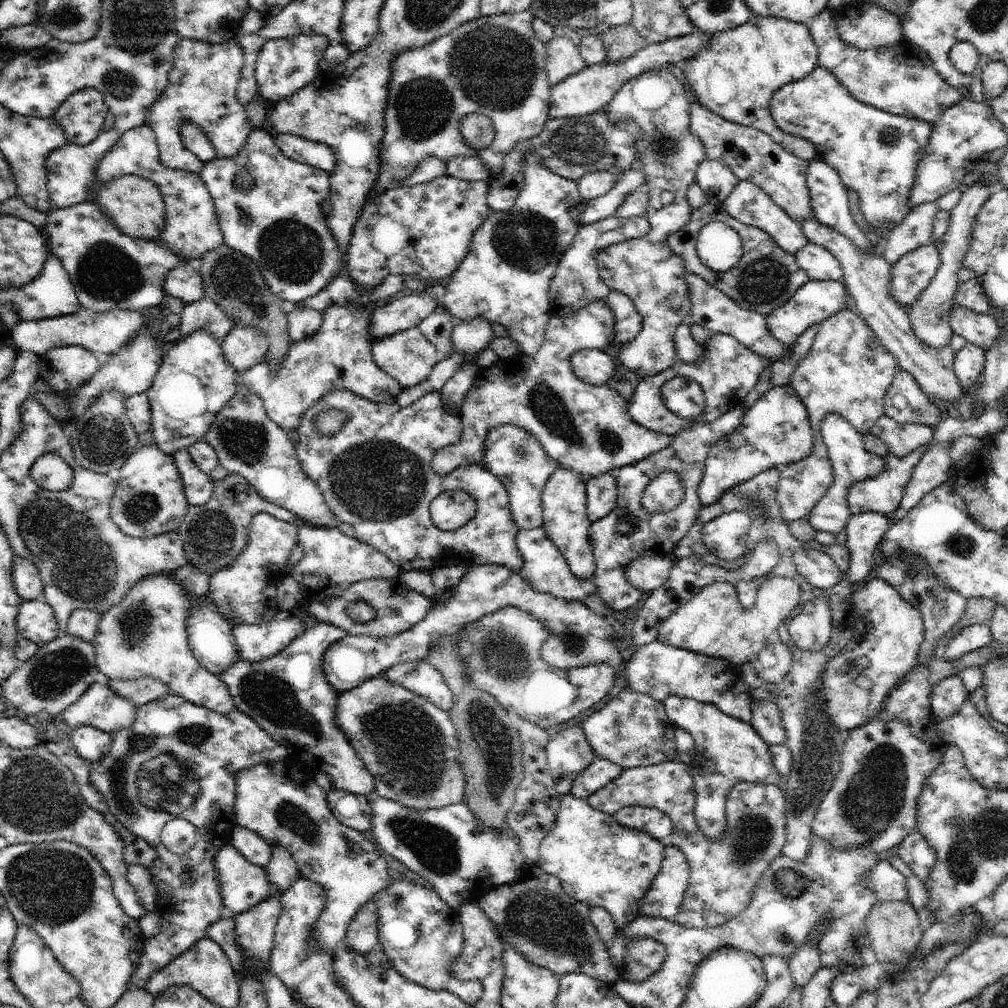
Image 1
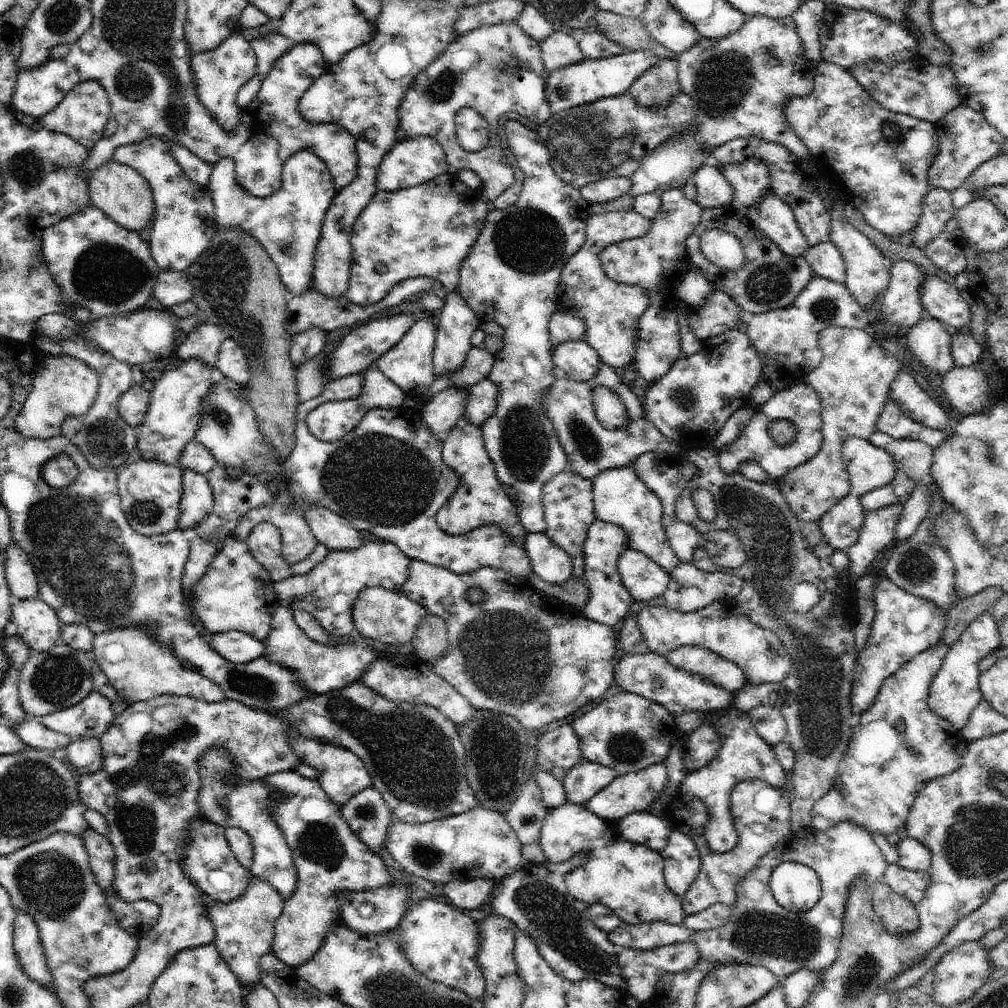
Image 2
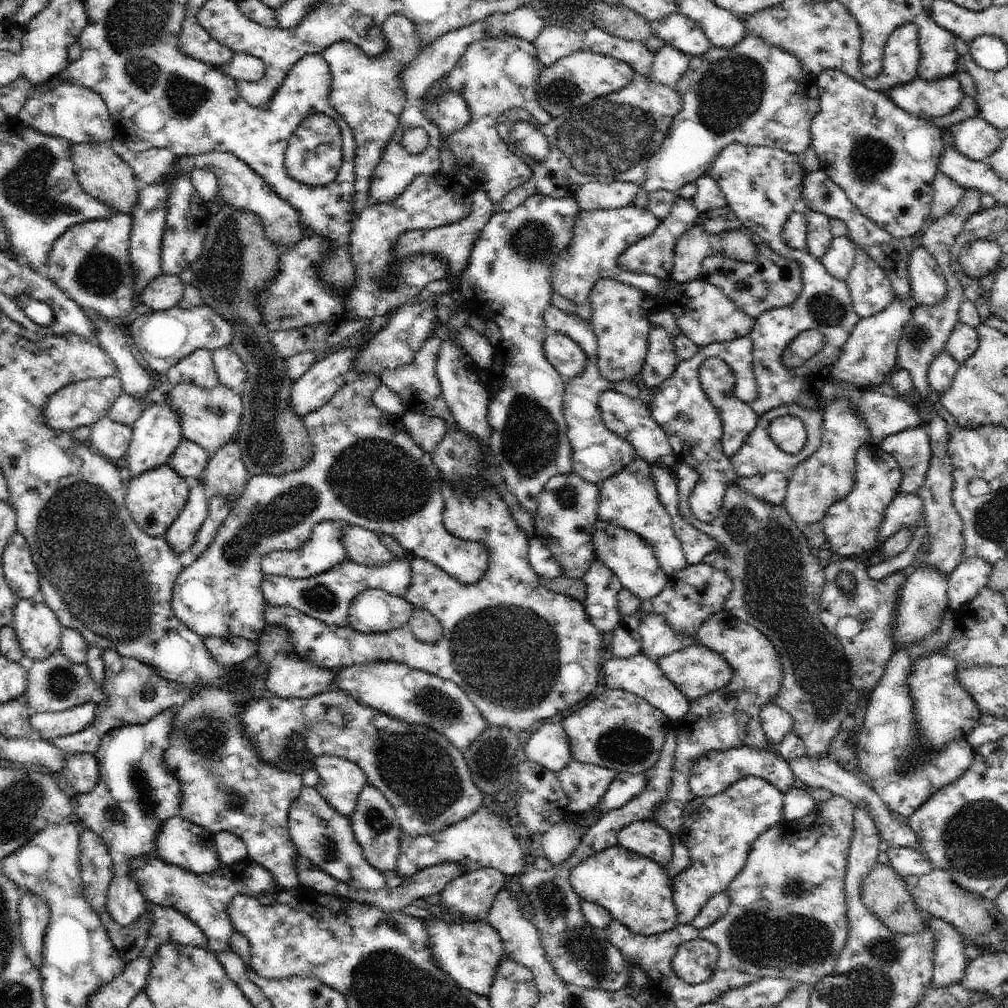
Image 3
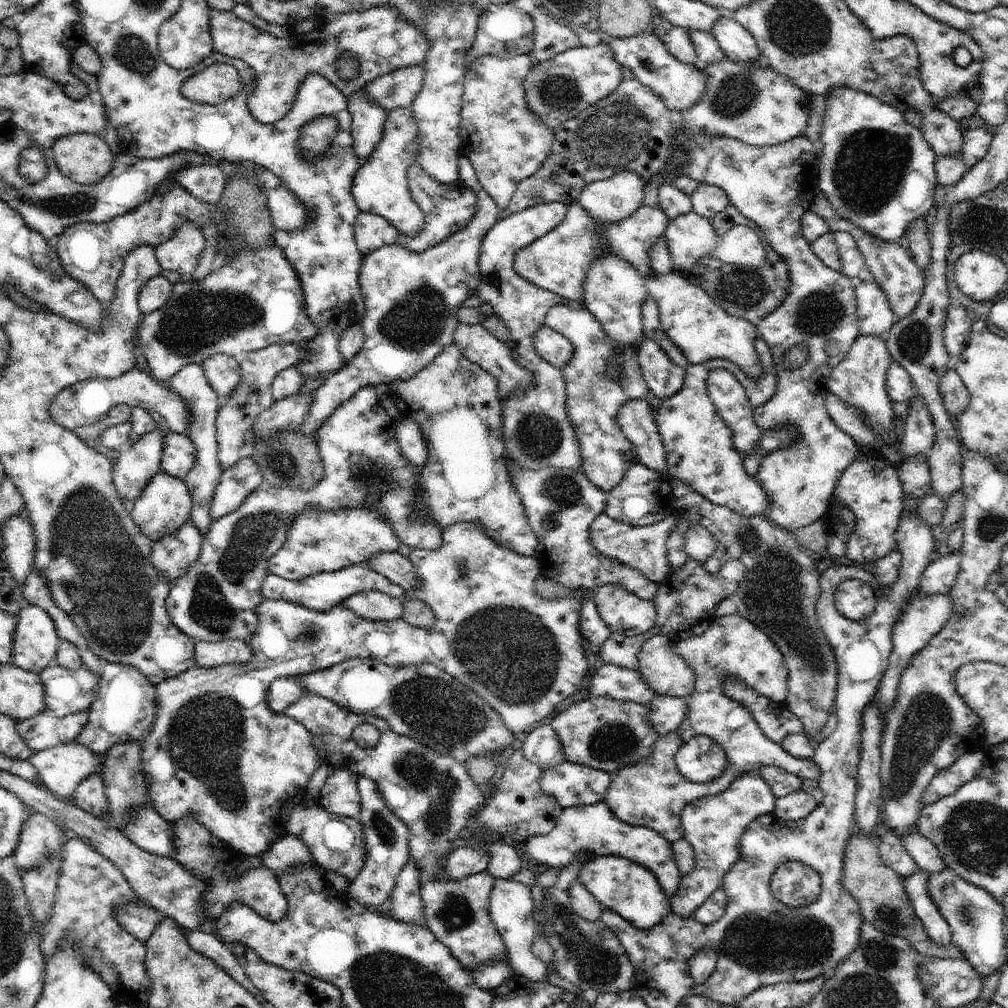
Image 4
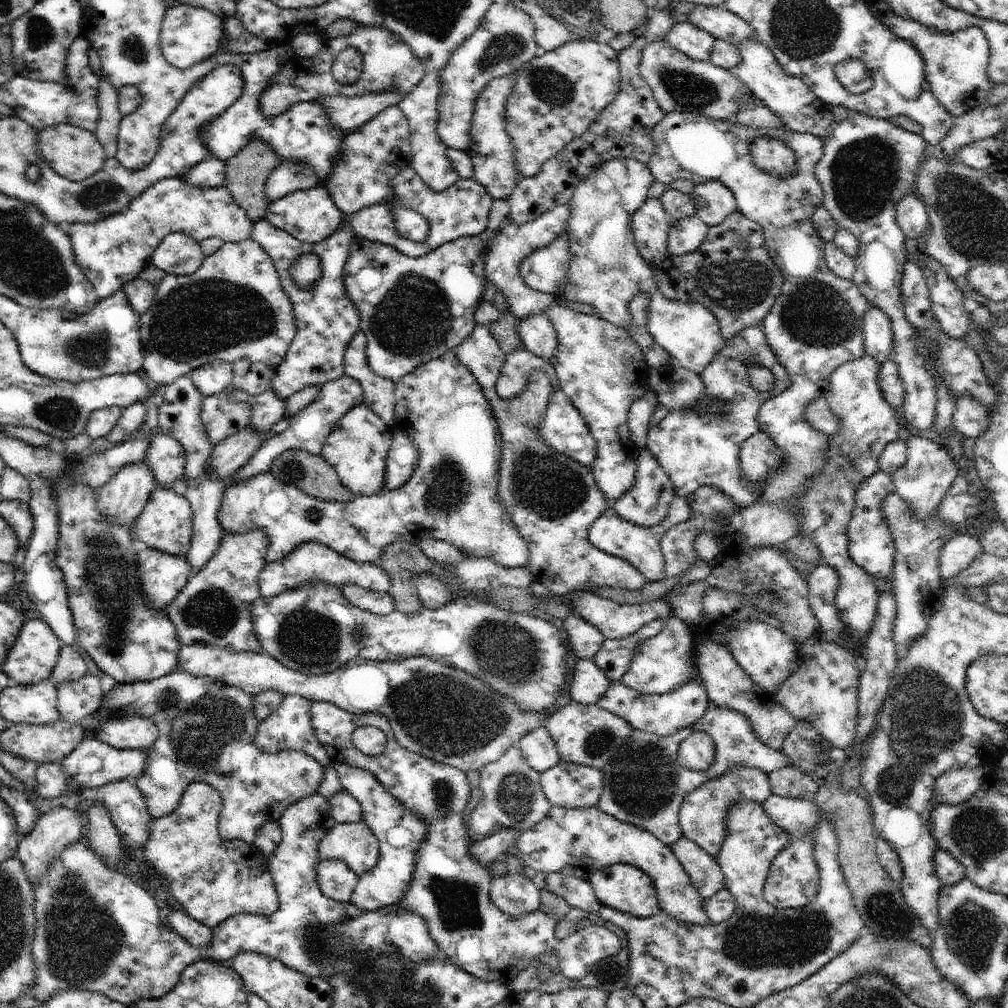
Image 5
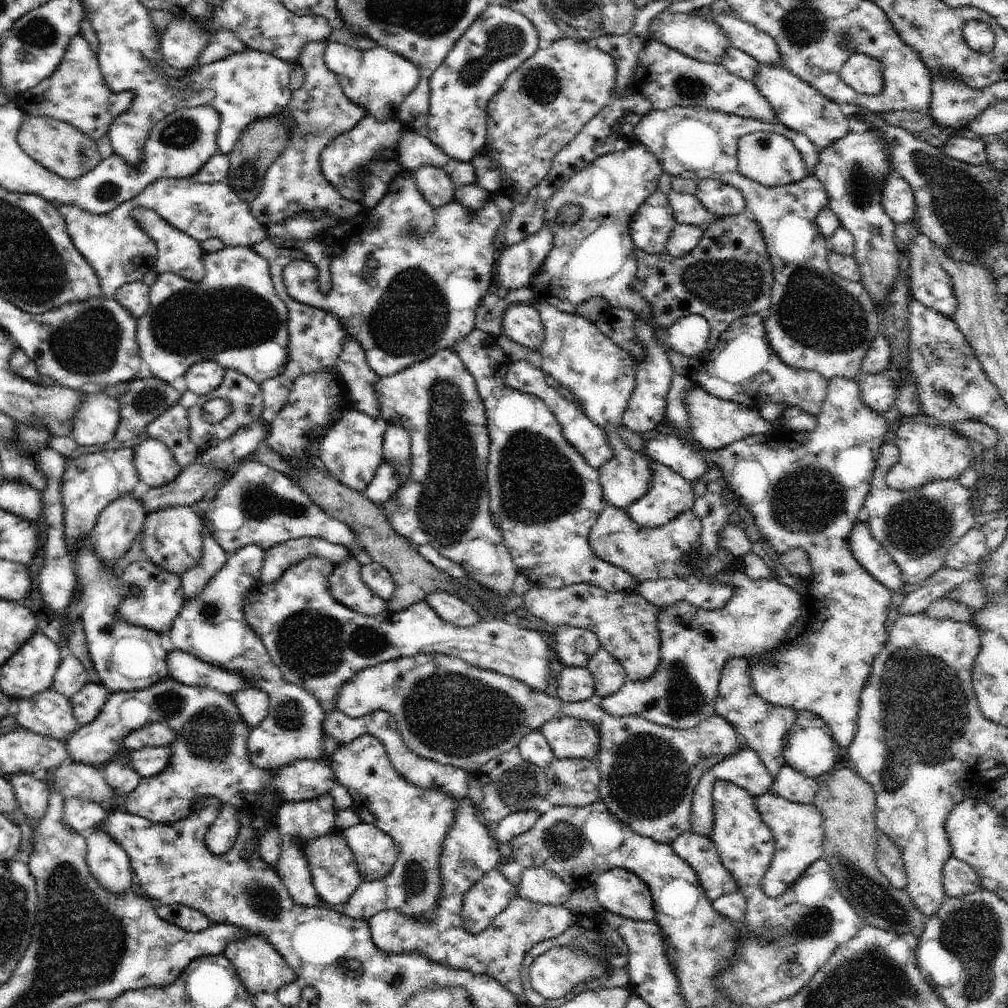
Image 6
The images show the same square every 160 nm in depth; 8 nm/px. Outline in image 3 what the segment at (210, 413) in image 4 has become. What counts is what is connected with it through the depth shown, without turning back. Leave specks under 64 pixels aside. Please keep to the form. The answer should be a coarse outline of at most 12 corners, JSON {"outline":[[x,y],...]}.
{"outline":[[200,348],[165,372],[182,382],[214,388],[219,381],[212,351]]}

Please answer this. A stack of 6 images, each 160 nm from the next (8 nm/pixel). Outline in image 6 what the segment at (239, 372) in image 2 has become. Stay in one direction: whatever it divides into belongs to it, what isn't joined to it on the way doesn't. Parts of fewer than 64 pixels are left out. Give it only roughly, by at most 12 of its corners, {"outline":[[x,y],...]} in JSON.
{"outline":[[216,361],[193,364],[183,376],[201,397],[219,387],[226,368]]}

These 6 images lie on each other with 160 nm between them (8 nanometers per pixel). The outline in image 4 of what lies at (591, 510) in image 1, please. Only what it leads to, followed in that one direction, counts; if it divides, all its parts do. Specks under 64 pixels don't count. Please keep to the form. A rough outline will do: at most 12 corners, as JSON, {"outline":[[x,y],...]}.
{"outline":[[641,463],[607,493],[604,513],[632,527],[676,510],[667,473]]}

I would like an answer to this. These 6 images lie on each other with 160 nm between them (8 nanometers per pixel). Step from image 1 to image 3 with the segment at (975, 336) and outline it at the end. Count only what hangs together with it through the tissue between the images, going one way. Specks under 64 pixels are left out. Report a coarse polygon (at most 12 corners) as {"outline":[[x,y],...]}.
{"outline":[[925,247],[909,254],[911,303],[948,298],[938,262]]}

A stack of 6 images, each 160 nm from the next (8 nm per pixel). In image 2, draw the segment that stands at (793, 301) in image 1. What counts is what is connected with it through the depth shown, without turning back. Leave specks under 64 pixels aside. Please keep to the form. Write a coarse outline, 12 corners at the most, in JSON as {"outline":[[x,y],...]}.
{"outline":[[816,275],[744,329],[763,372],[749,406],[805,383],[818,334],[868,329],[844,283]]}

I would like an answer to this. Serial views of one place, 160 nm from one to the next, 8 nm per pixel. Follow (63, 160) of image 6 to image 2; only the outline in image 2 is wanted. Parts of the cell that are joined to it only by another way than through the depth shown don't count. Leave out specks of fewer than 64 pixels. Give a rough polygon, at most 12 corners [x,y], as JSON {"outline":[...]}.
{"outline":[[110,159],[87,184],[91,205],[142,233],[154,220],[150,184]]}

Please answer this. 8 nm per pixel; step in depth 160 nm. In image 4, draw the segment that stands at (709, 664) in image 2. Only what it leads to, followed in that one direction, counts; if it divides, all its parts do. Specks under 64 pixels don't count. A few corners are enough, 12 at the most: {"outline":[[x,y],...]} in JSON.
{"outline":[[668,636],[641,647],[638,672],[658,695],[689,698],[696,672]]}

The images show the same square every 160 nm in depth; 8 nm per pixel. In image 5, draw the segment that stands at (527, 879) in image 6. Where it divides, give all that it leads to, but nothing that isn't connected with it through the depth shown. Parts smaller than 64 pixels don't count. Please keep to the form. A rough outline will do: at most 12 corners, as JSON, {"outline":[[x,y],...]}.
{"outline":[[546,874],[545,888],[574,908],[596,914],[602,904],[589,880]]}

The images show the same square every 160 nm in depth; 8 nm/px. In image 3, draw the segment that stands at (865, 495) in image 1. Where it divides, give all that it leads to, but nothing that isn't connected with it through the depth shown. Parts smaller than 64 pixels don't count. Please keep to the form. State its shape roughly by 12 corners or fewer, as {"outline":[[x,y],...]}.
{"outline":[[929,426],[880,442],[902,472],[899,493],[924,484],[931,460]]}

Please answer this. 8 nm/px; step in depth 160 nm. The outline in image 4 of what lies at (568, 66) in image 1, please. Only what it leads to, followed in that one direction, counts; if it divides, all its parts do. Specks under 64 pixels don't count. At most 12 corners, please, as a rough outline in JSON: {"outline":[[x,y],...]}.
{"outline":[[530,10],[537,63],[580,46],[579,37],[554,18]]}

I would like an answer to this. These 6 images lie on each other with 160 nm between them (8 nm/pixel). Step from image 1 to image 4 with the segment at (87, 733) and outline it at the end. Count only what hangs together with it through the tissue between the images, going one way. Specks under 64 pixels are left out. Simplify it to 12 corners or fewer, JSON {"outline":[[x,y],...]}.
{"outline":[[99,772],[78,784],[71,802],[102,819],[108,814]]}

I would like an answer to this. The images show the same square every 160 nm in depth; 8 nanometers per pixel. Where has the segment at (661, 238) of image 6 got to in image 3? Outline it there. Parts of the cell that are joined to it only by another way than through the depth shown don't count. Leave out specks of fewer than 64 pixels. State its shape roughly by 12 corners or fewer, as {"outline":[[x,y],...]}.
{"outline":[[632,205],[580,211],[552,288],[592,320],[602,278],[658,298],[662,280],[618,266],[660,220]]}

